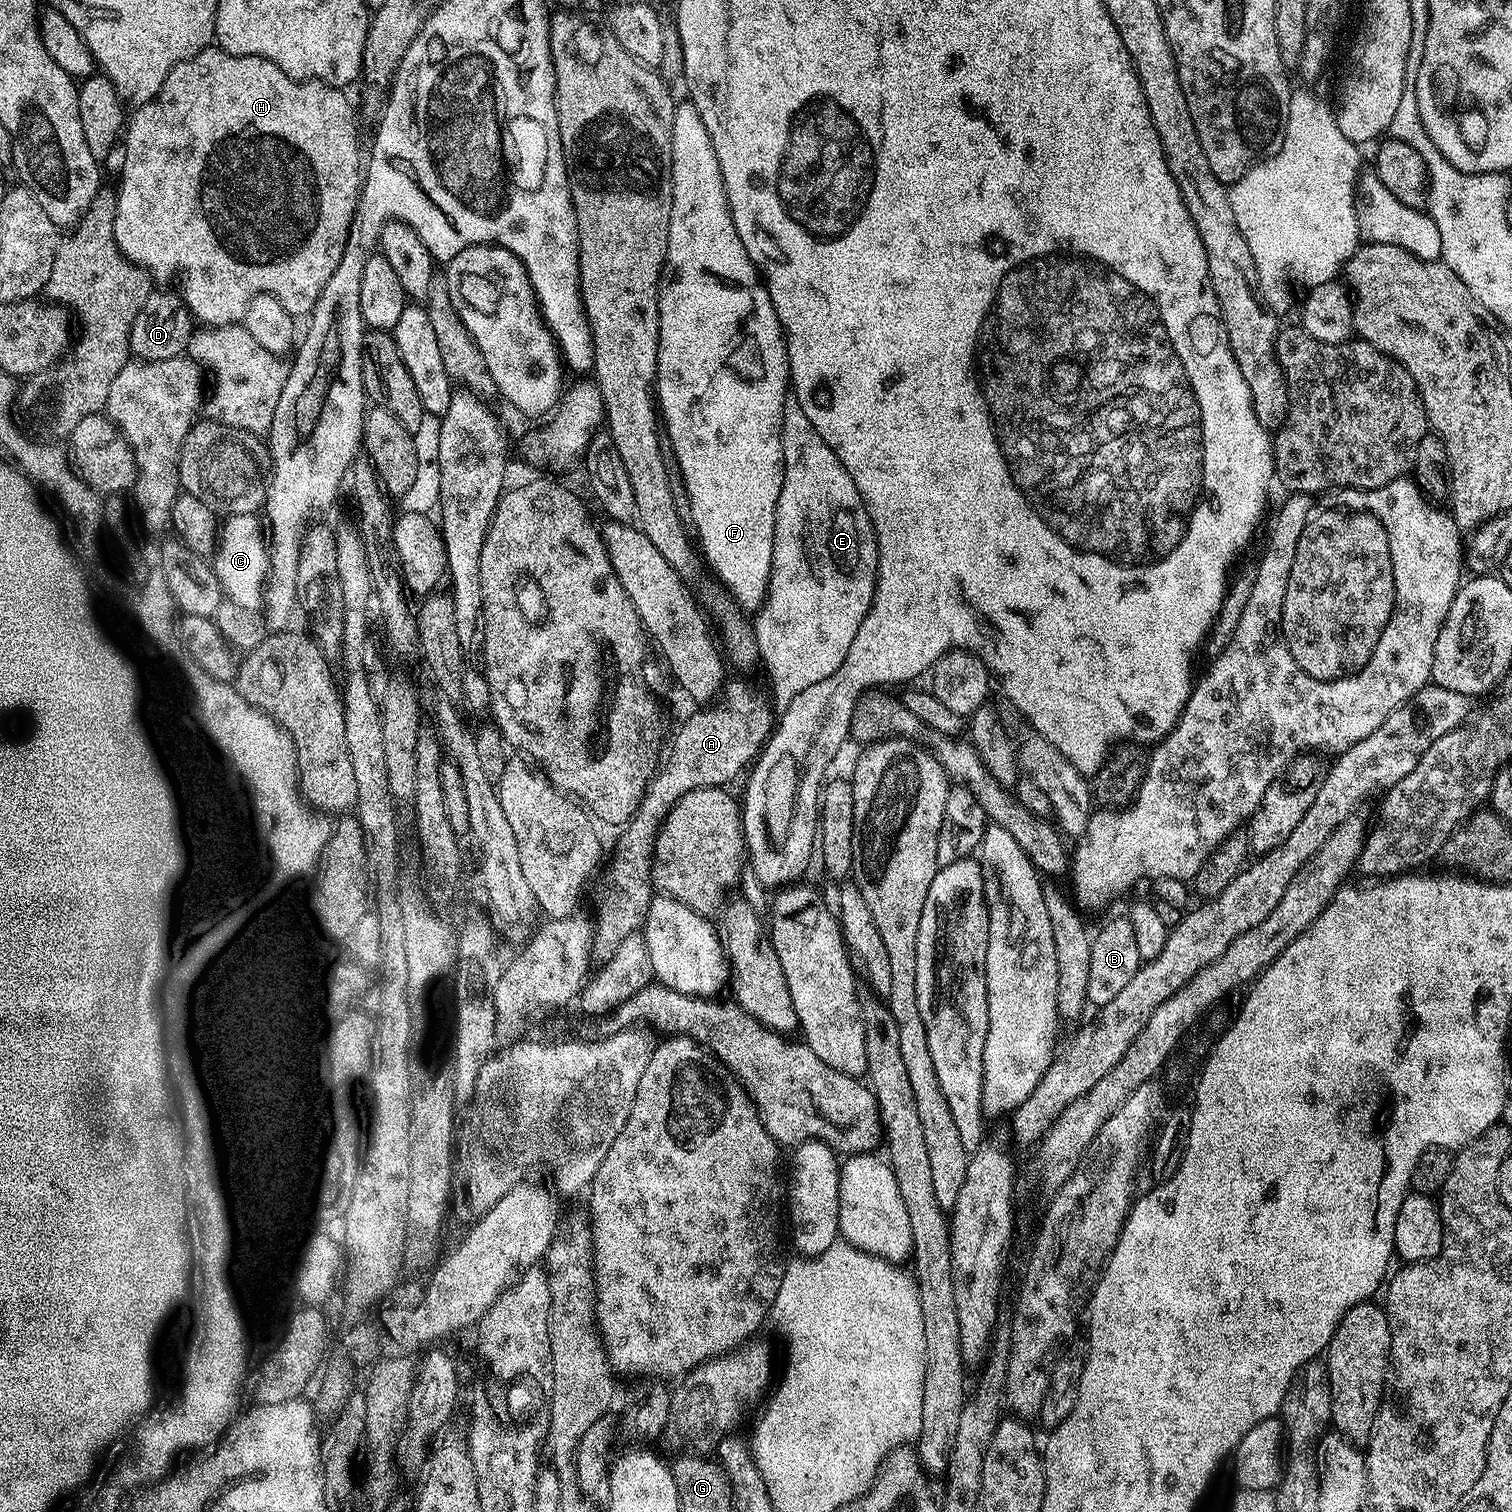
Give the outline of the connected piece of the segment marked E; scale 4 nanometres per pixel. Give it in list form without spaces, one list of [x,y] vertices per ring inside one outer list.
[[[789,394],[784,403],[782,414],[782,458],[784,459],[784,477],[782,478],[782,490],[778,494],[776,503],[776,520],[773,522],[772,534],[772,557],[771,568],[767,578],[766,599],[760,604],[754,616],[754,627],[756,629],[756,641],[760,651],[759,663],[764,664],[768,676],[772,679],[772,696],[776,699],[775,707],[783,710],[795,696],[802,694],[806,686],[814,686],[814,682],[822,682],[822,678],[830,678],[834,670],[842,666],[842,658],[846,658],[846,650],[850,650],[850,642],[854,642],[854,634],[858,632],[858,626],[862,624],[862,618],[868,613],[868,607],[872,605],[872,592],[876,588],[876,532],[872,529],[872,523],[868,517],[866,506],[858,494],[858,486],[854,486],[854,478],[846,474],[842,462],[822,442],[822,434],[810,426],[810,418],[802,414],[802,406],[798,406],[798,398]]]

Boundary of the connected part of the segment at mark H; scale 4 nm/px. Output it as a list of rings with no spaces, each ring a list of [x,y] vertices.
[[[219,46],[203,48],[194,54],[194,58],[178,62],[178,66],[170,70],[166,82],[162,82],[162,90],[158,90],[155,98],[139,105],[133,116],[131,113],[122,136],[124,165],[118,174],[120,188],[115,189],[116,213],[112,219],[112,240],[120,247],[119,255],[135,267],[143,268],[157,281],[168,280],[177,272],[180,275],[178,288],[184,302],[193,317],[204,326],[243,321],[248,299],[259,292],[278,298],[294,318],[307,317],[326,282],[330,282],[330,274],[334,274],[342,262],[348,231],[352,229],[356,205],[360,203],[360,140],[356,137],[356,112],[348,101],[348,94],[320,80],[295,80],[266,58],[235,56]]]

